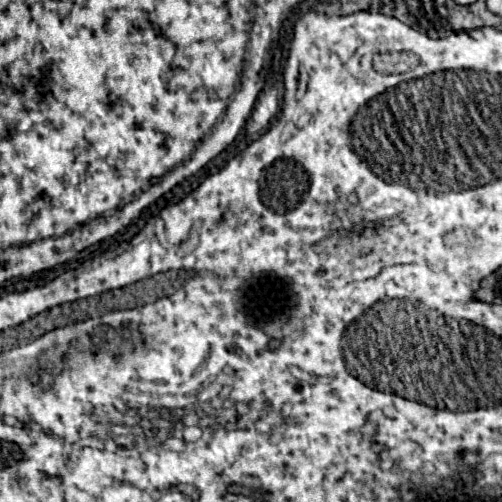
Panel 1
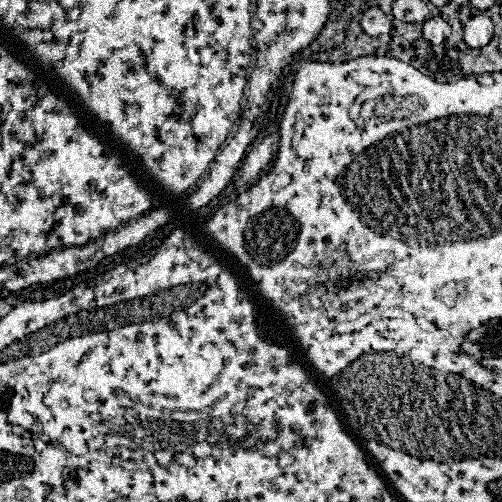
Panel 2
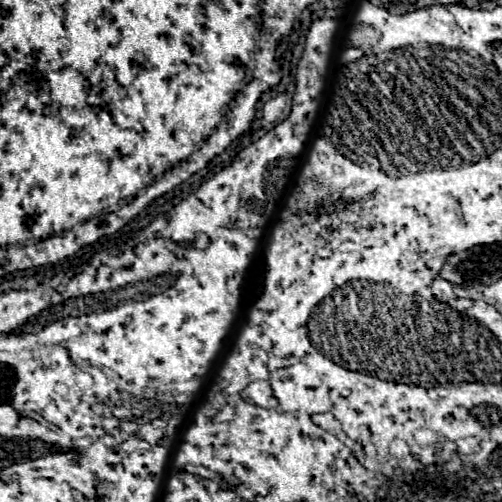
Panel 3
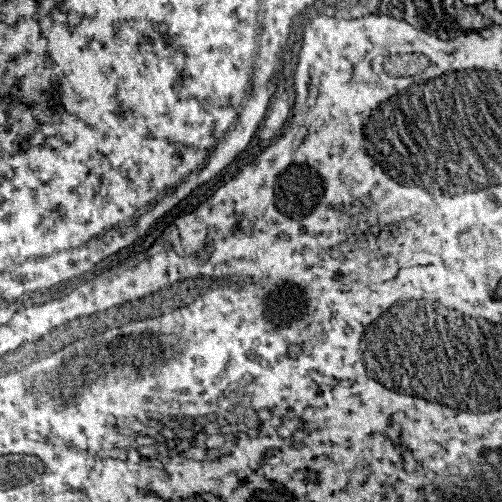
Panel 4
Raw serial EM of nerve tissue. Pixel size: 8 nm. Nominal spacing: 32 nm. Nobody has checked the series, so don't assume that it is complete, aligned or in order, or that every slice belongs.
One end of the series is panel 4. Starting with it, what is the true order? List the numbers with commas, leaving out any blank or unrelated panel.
4, 1, 2, 3

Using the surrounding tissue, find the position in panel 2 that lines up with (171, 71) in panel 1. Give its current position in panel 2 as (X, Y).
(162, 118)

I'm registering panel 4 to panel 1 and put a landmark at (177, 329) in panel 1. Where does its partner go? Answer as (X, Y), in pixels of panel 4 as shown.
(196, 338)

